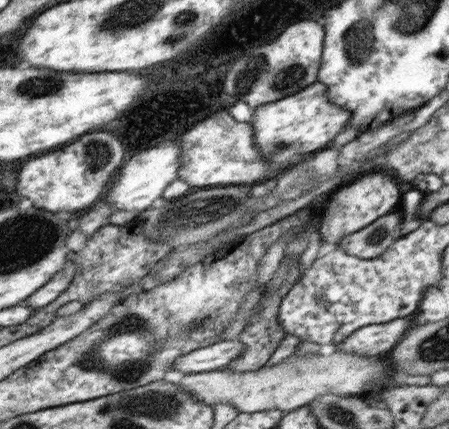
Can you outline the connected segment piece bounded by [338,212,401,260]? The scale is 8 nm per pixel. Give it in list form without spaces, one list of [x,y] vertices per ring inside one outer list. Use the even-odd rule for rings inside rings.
[[[390,212],[388,215],[380,216],[367,227],[361,228],[360,231],[343,236],[338,248],[363,260],[377,258],[393,243],[392,238],[399,238],[397,234],[399,224],[401,214]]]

